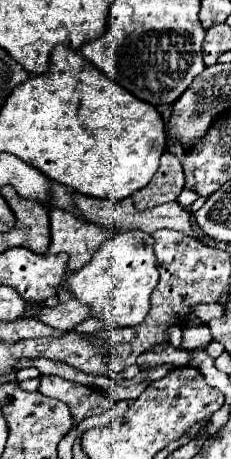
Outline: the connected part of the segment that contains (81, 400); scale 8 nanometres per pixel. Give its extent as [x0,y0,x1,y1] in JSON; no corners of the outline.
[38,376,114,426]

